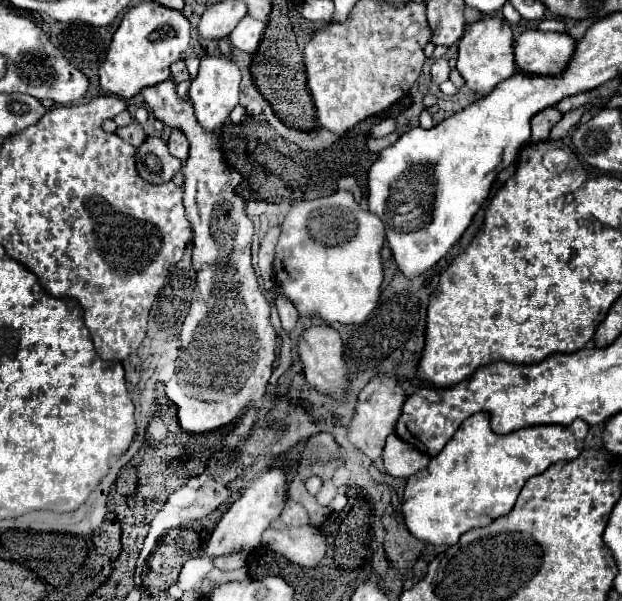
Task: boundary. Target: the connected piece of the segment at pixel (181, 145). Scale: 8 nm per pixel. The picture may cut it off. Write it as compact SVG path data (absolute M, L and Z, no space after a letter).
M173 129L171 131L171 137L169 137L167 145L169 145L169 153L173 157L179 157L181 161L187 159L187 155L189 155L189 141L187 141L187 137L185 137L185 133L181 129Z

